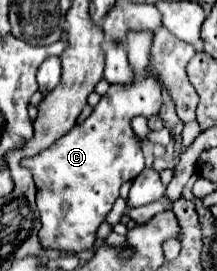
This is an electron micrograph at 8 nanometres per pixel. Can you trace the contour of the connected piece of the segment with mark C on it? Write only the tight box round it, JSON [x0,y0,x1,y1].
[24,32,162,252]

